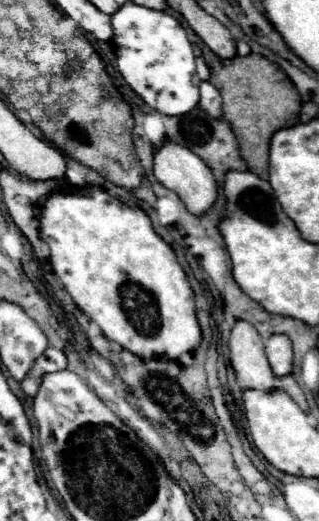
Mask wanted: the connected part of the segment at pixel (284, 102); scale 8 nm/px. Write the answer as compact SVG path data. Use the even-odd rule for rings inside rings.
M249 54L245 58L235 56L231 60L215 60L209 62L209 66L211 66L209 82L223 96L223 118L229 120L231 128L235 130L243 160L247 162L253 174L267 180L271 136L277 130L299 120L297 114L301 110L301 96L297 88L275 62L267 60L261 54Z

